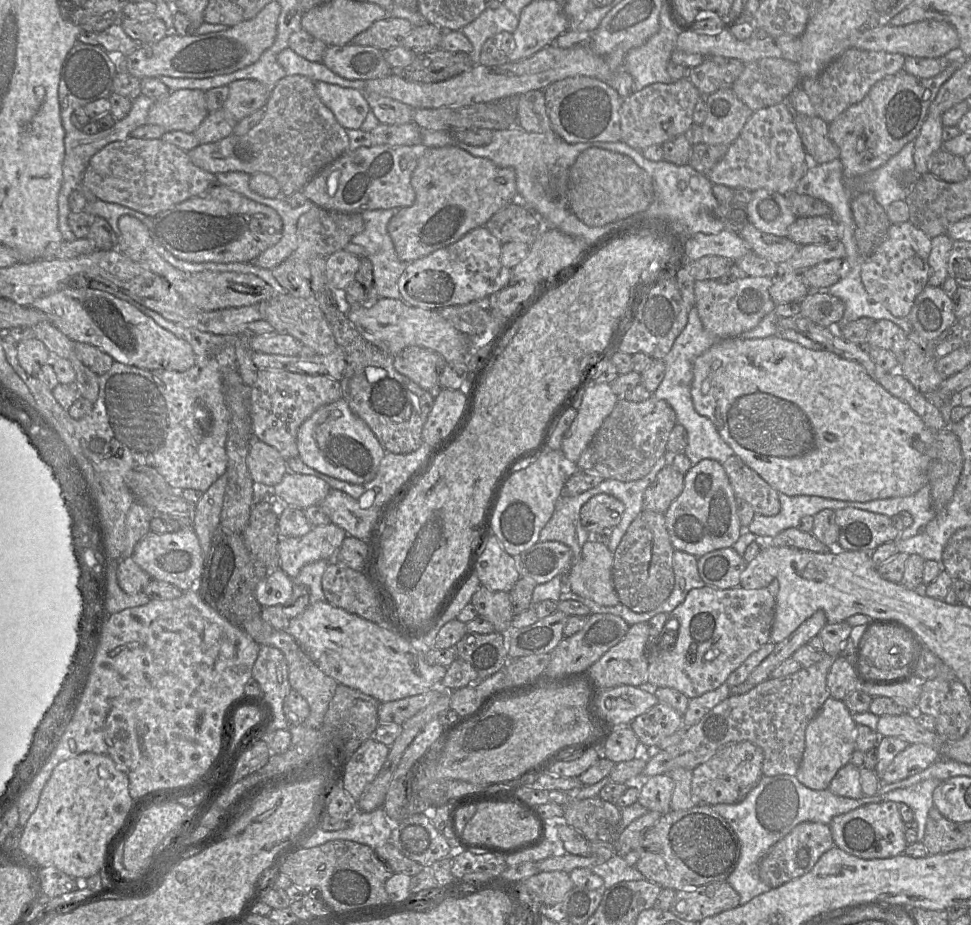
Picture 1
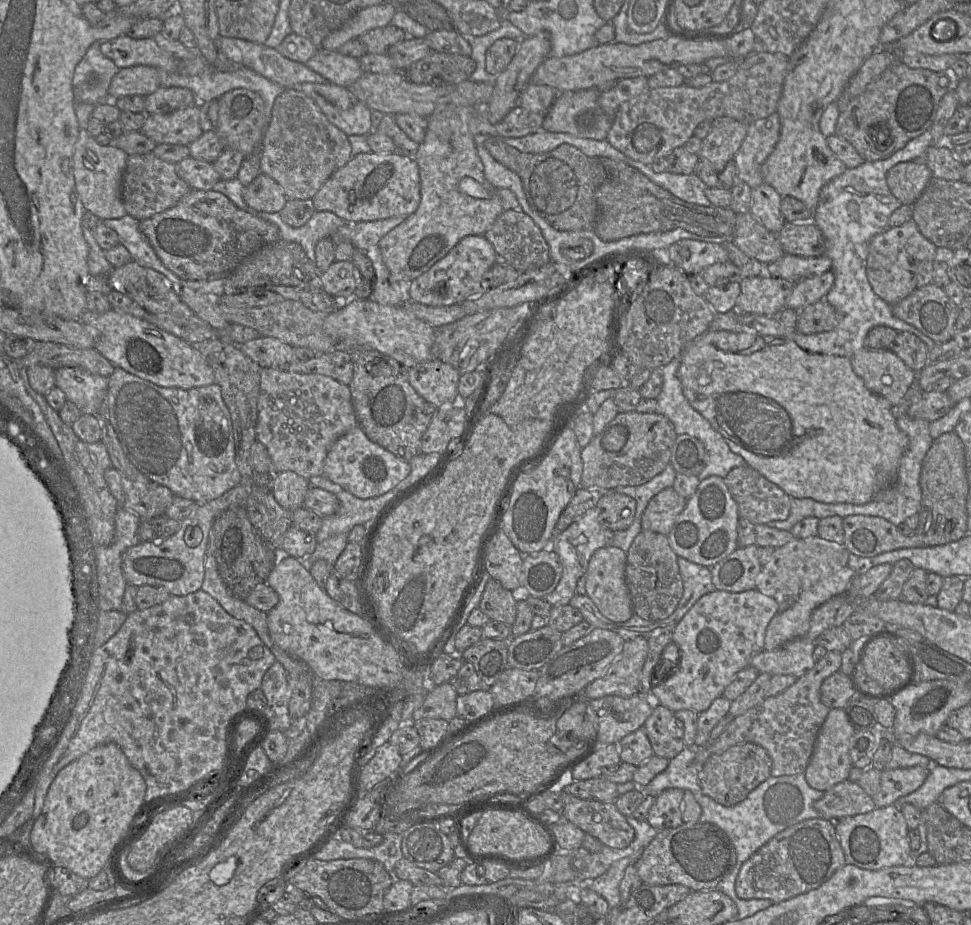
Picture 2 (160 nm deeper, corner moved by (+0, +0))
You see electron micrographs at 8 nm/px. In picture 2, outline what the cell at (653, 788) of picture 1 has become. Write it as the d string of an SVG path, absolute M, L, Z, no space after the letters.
M670 788L655 797L647 821L657 831L676 828L684 823L682 819L684 790Z

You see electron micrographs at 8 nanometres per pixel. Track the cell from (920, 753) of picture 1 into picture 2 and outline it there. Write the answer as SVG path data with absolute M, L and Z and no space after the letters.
M923 766L885 769L881 772L881 785L873 796L876 807L895 804L899 798L917 790L926 780L930 770Z

